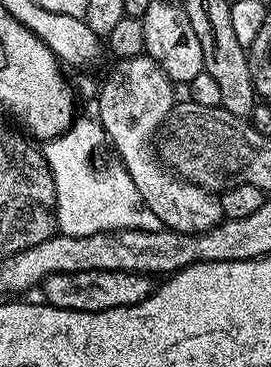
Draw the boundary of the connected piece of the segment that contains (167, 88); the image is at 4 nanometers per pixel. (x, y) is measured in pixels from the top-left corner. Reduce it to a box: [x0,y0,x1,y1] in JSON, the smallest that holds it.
[94,54,224,233]

